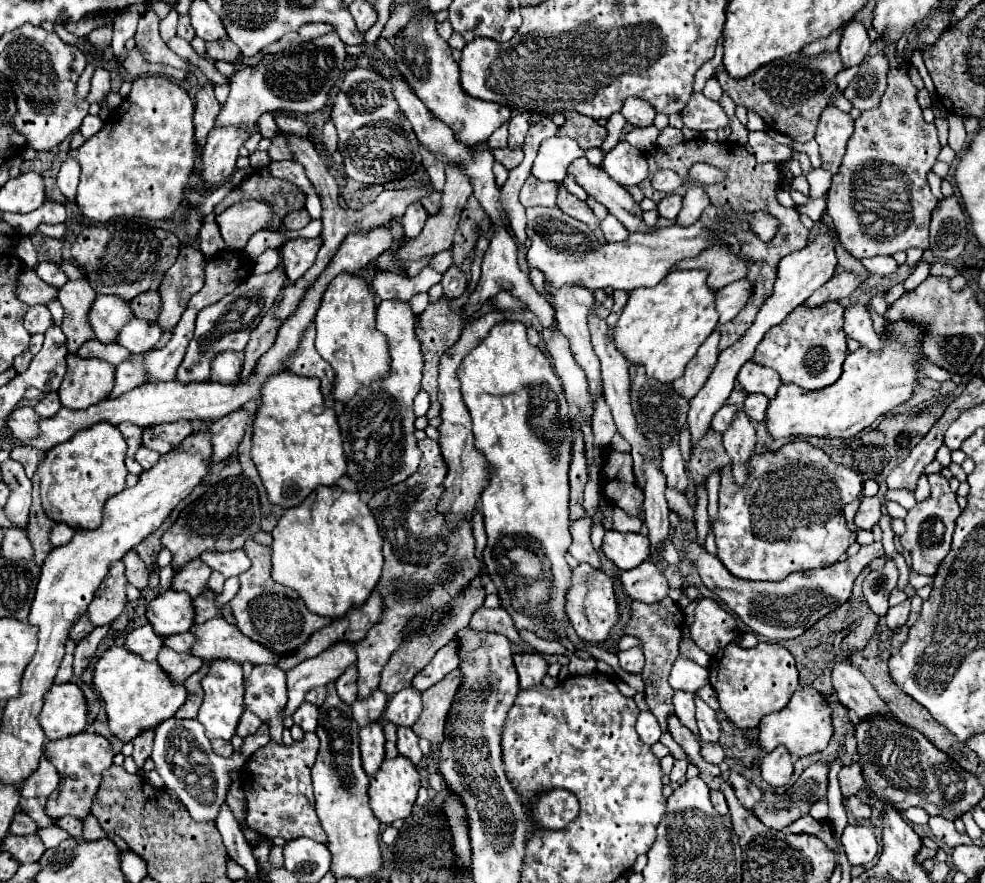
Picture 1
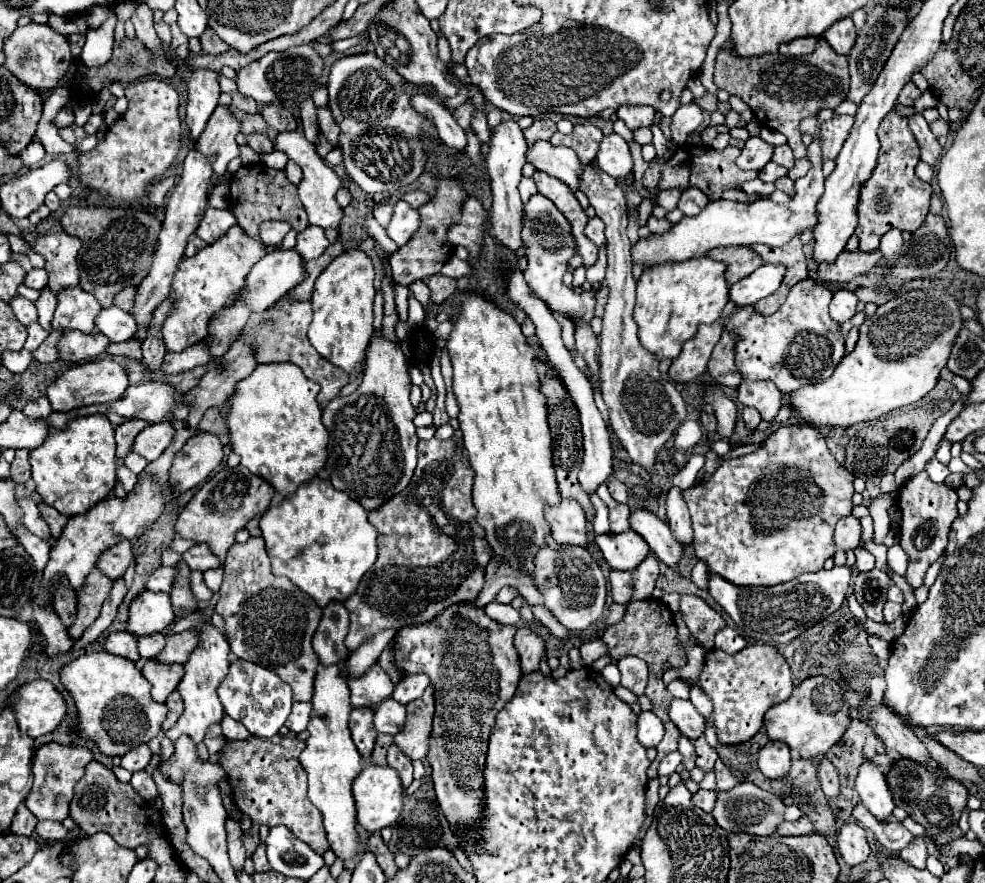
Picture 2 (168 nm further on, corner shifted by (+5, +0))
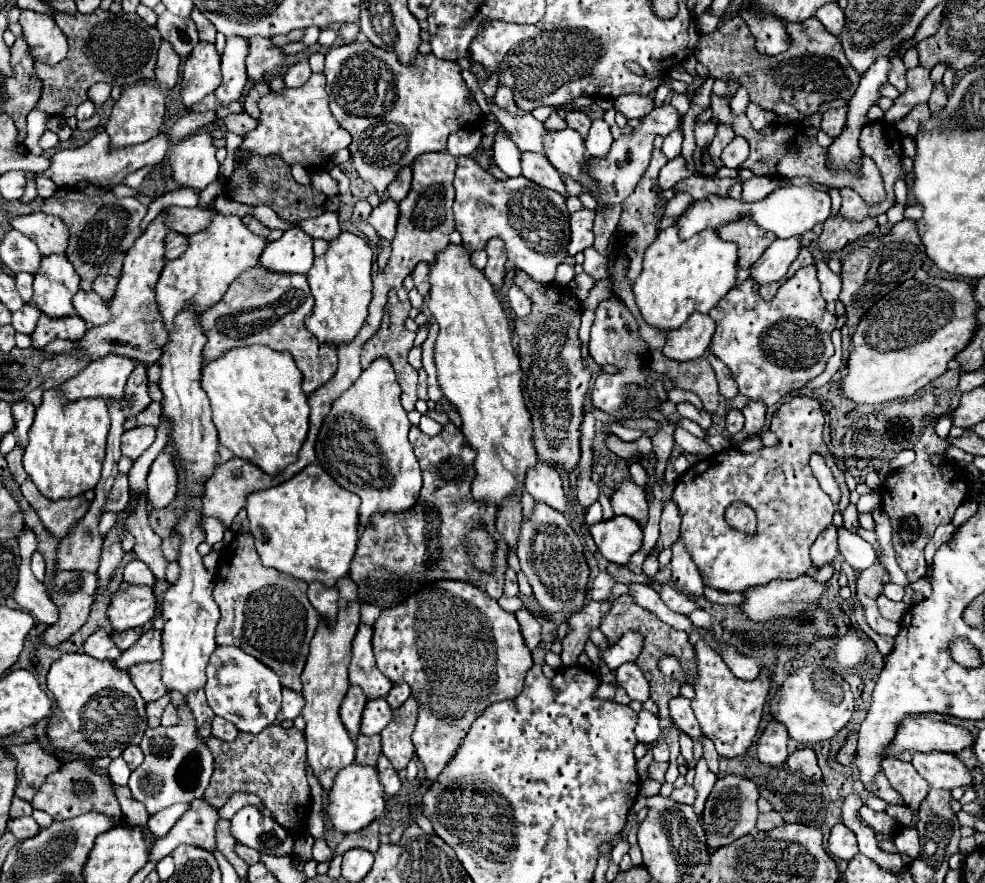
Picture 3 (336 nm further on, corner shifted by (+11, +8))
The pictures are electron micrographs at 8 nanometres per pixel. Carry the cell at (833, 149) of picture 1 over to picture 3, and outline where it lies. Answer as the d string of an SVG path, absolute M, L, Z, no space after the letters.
M846 107L828 109L828 111L824 111L824 115L822 115L822 131L828 133L828 137L840 135L844 123L846 123Z

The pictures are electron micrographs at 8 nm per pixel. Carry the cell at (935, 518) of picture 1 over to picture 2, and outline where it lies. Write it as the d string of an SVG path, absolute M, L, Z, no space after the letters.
M926 471L916 473L898 489L896 505L902 513L900 547L908 555L908 569L906 569L904 579L912 591L924 583L924 575L926 575L926 569L930 567L930 563L936 561L944 553L946 543L948 543L950 525L958 517L956 503L958 503L956 491L944 483L932 483L928 479Z

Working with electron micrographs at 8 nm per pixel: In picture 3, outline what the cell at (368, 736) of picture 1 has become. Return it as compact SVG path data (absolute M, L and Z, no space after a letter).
M350 687L342 705L340 705L340 717L352 739L360 735L360 721L362 721L362 711L366 705L366 695L358 687Z

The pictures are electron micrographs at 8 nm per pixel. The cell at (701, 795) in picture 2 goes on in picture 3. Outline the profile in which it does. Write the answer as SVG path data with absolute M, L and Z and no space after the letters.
M684 785L682 789L674 789L670 797L672 797L674 801L678 801L678 803L688 803L688 805L692 805L692 801L696 799L696 789L694 789L694 785Z

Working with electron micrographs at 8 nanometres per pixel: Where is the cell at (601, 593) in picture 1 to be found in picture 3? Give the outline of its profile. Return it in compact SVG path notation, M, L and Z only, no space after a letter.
M536 503L530 519L522 523L518 537L518 559L522 573L534 589L536 601L548 613L576 613L584 607L588 595L590 567L584 559L584 545L562 513L544 503Z

